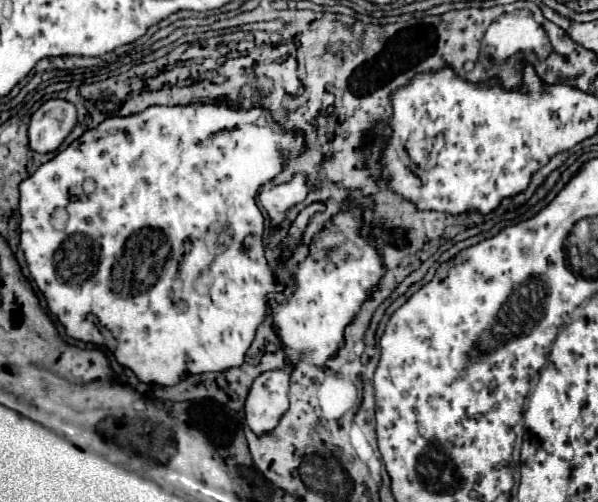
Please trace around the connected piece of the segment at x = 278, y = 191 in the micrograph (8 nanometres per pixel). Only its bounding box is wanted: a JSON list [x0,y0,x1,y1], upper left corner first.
[259,176,307,224]

